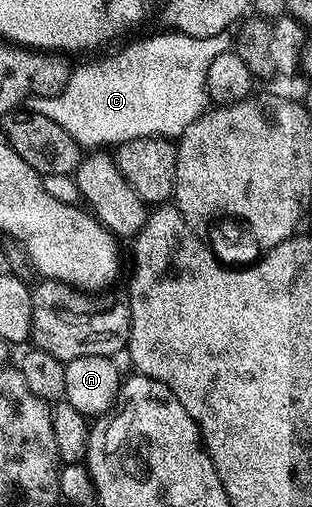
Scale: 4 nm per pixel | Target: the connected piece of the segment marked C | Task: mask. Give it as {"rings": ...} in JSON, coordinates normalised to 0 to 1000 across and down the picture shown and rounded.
{"rings":[[[551,59],[532,71],[490,71],[481,79],[439,79],[404,95],[378,99],[365,110],[337,110],[327,118],[298,118],[288,126],[260,126],[231,136],[215,154],[215,170],[173,189],[103,189],[87,199],[96,221],[138,225],[163,241],[202,249],[228,272],[272,296],[324,296],[353,284],[372,288],[429,276],[449,268],[522,268],[577,272],[663,219],[673,203],[663,170],[663,138],[702,107],[737,101],[740,71],[734,63],[705,63],[676,75],[590,71],[583,63]]]}

